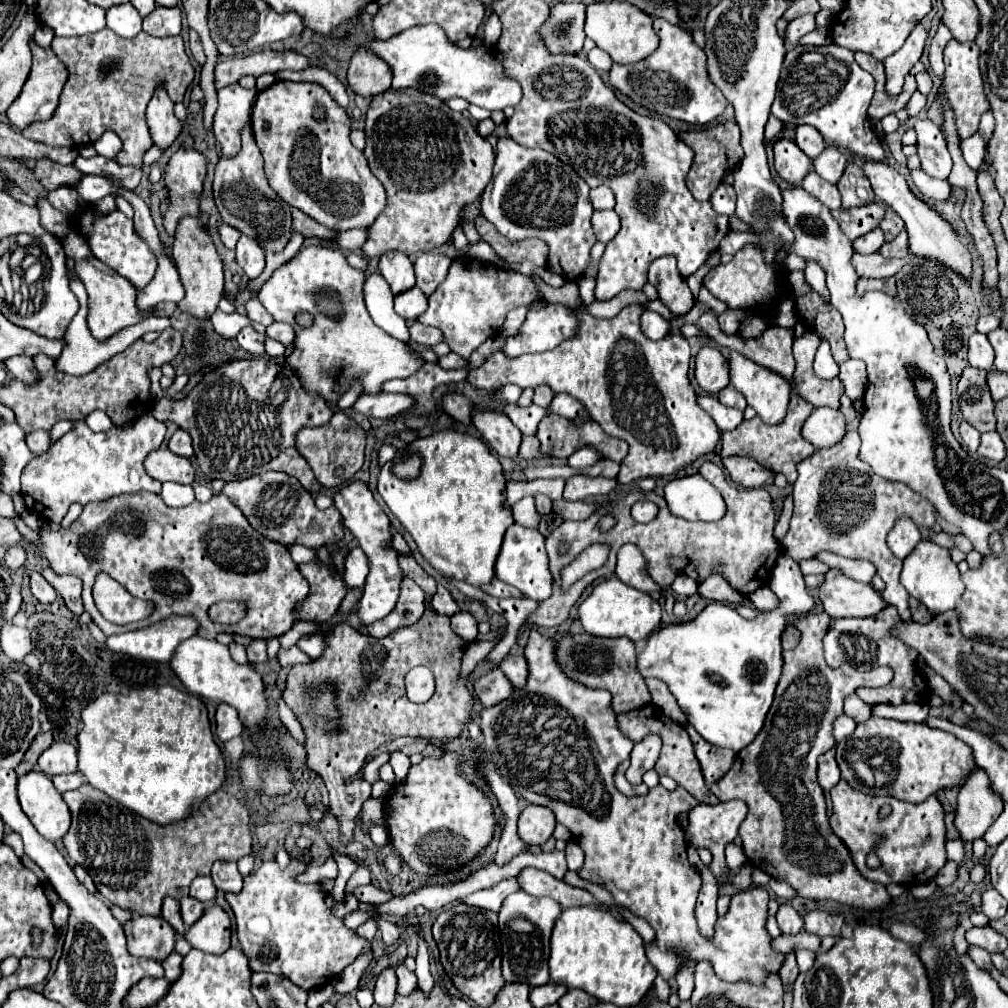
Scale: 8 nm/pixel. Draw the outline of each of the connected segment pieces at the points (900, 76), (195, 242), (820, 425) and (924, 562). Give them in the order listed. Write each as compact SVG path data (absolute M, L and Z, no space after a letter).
M919 23L911 31L911 35L903 43L903 47L883 61L885 73L887 73L885 91L889 93L889 97L897 97L901 93L903 83L905 83L905 75L921 59L921 53L923 53L923 47L925 47L925 39L927 39L927 31Z
M201 215L199 219L185 217L177 225L177 235L175 235L175 243L173 243L173 259L175 259L177 271L181 275L181 283L185 287L185 297L179 303L179 307L199 321L209 321L211 315L217 311L217 303L225 295L225 289L223 289L221 259L217 255L217 249L211 241L207 229L201 229L201 225L207 225L207 215Z
M817 407L805 421L801 435L817 449L831 447L845 435L845 417L839 409Z
M921 541L917 549L909 557L905 557L901 571L901 585L907 589L911 597L917 597L933 615L955 609L963 593L963 581L957 565L949 557L949 551L931 541Z

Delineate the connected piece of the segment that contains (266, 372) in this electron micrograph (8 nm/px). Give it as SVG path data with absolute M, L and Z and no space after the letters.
M237 359L221 365L201 379L185 399L161 399L151 413L159 421L173 421L193 437L195 461L209 479L247 479L261 471L285 471L309 493L323 489L313 483L309 463L293 445L297 429L321 427L333 417L333 409L321 397L309 395L285 365L267 359Z

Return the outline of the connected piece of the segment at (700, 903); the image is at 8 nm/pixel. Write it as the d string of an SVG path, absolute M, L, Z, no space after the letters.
M689 847L687 853L689 853L689 863L699 869L703 879L703 887L699 891L695 908L699 931L704 937L713 937L714 925L718 917L716 903L719 897L719 881L717 877L713 877L713 871L709 871L709 865L705 865L699 859L695 847Z

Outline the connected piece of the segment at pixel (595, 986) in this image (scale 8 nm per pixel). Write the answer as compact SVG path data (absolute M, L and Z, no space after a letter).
M595 907L565 909L555 921L549 957L551 979L569 989L583 989L599 1001L635 1007L651 989L657 969L647 961L641 935L625 921L617 921Z

